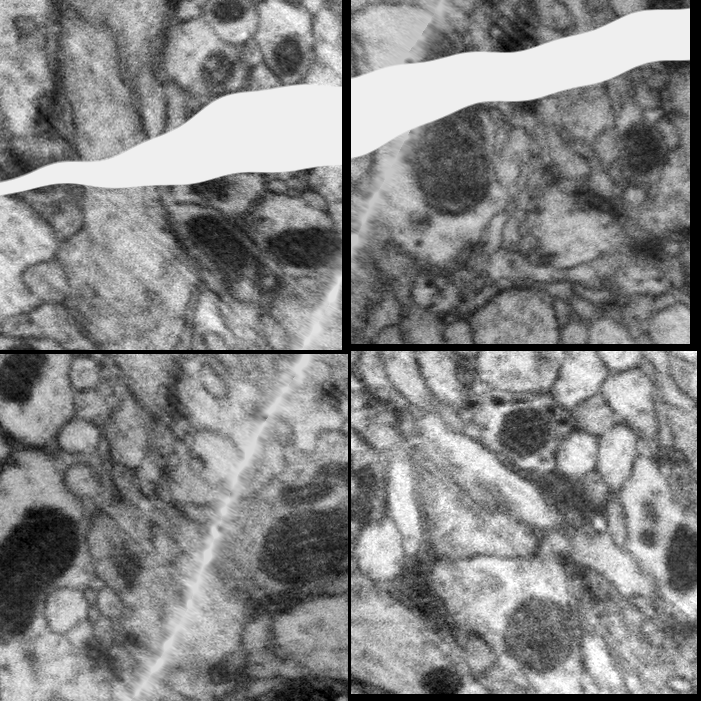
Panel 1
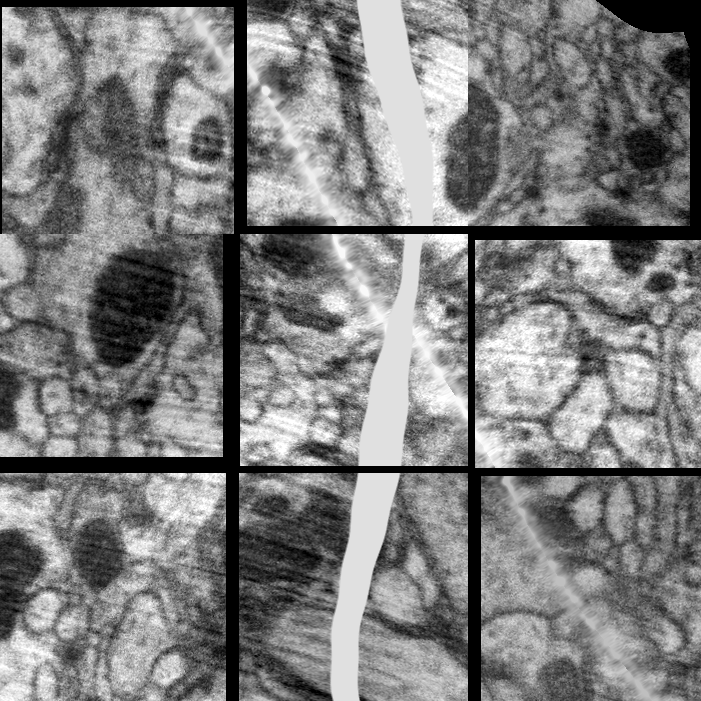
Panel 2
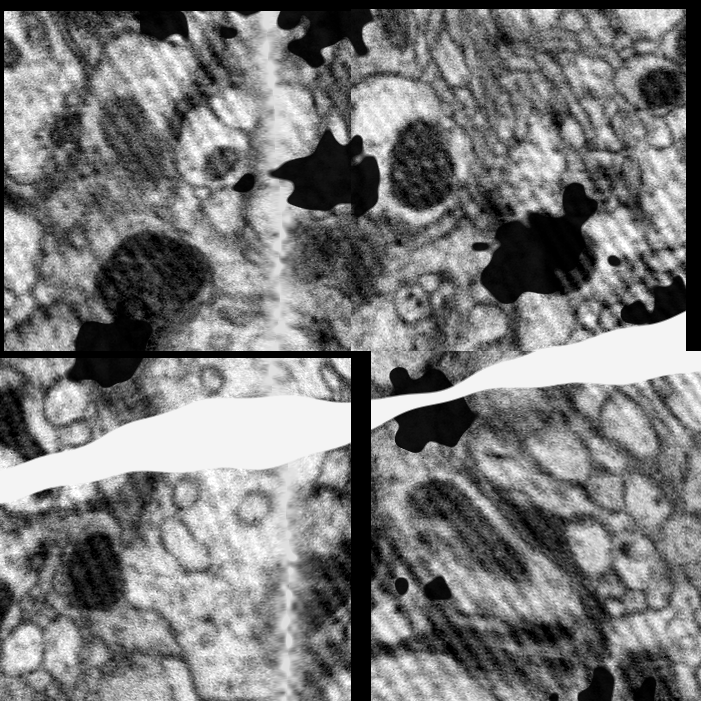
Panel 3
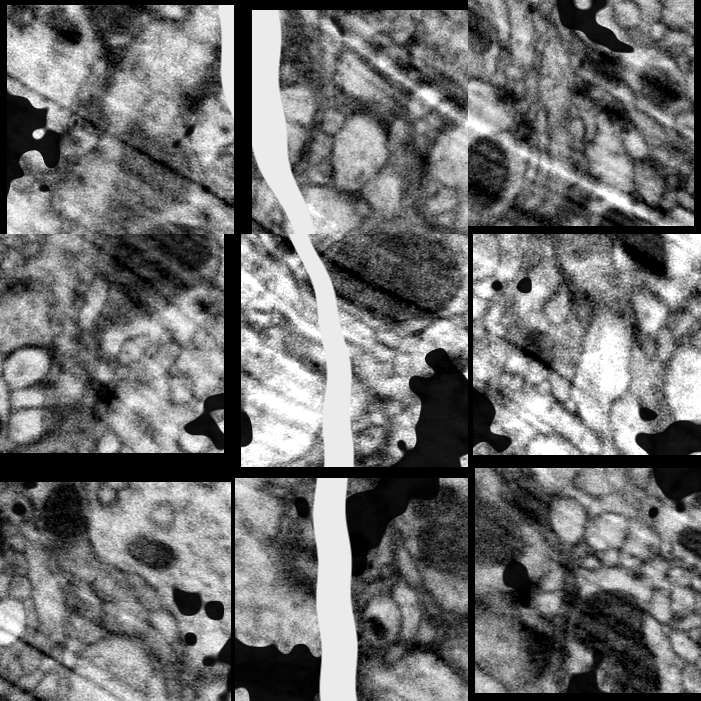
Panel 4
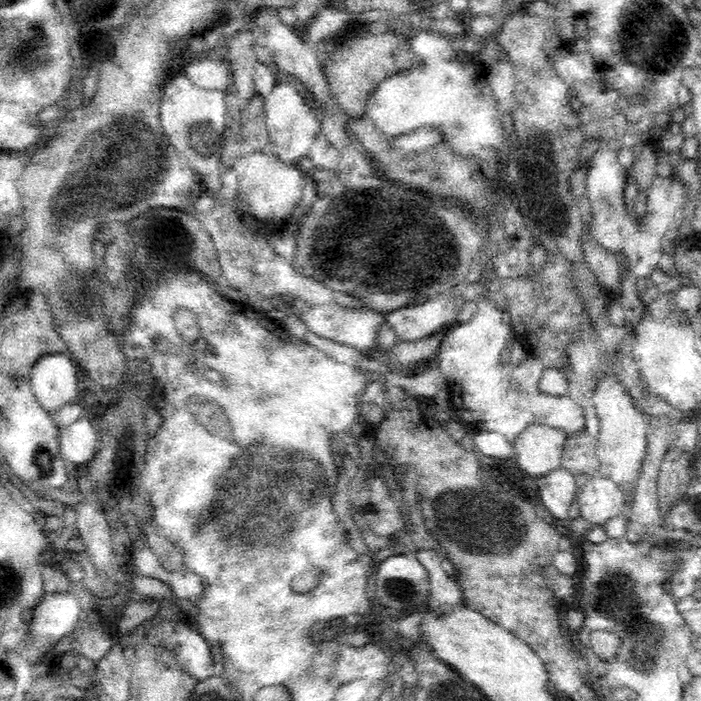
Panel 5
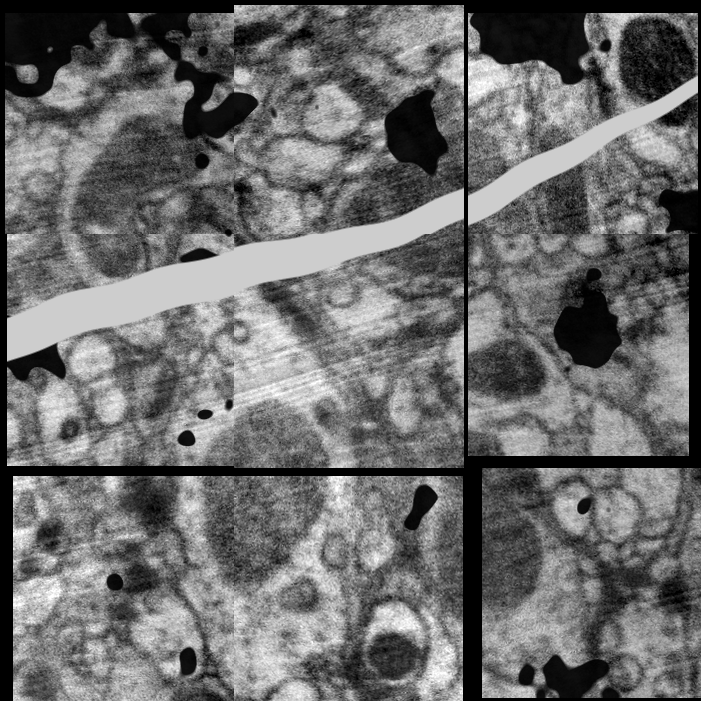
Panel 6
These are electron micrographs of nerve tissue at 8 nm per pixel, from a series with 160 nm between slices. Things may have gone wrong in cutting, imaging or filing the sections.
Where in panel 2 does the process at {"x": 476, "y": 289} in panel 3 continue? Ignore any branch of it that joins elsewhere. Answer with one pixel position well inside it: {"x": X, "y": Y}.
{"x": 639, "y": 336}

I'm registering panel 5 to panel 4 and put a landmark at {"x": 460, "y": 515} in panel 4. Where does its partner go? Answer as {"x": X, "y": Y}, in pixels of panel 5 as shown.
{"x": 462, "y": 482}

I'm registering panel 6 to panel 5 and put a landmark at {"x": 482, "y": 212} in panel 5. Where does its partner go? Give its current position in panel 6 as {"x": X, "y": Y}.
{"x": 509, "y": 231}

